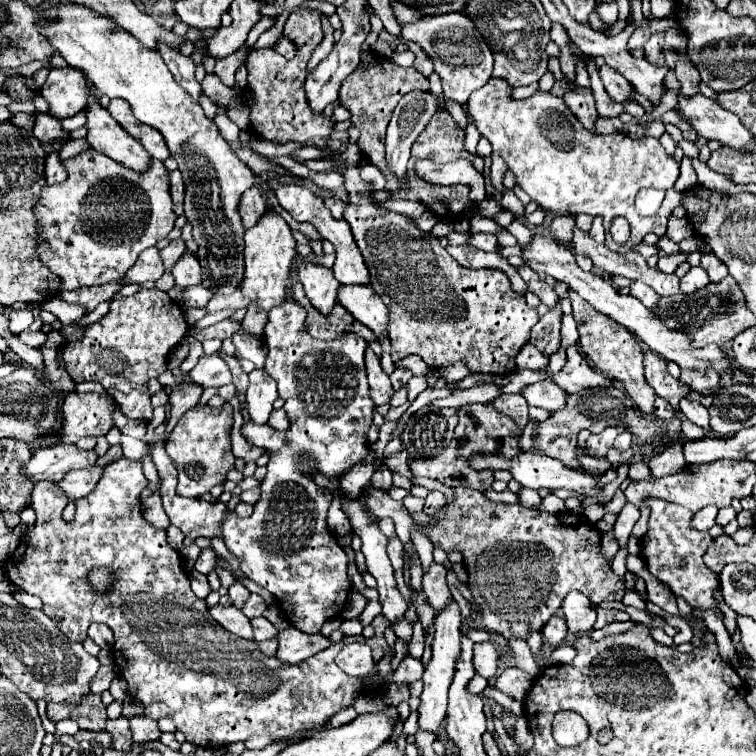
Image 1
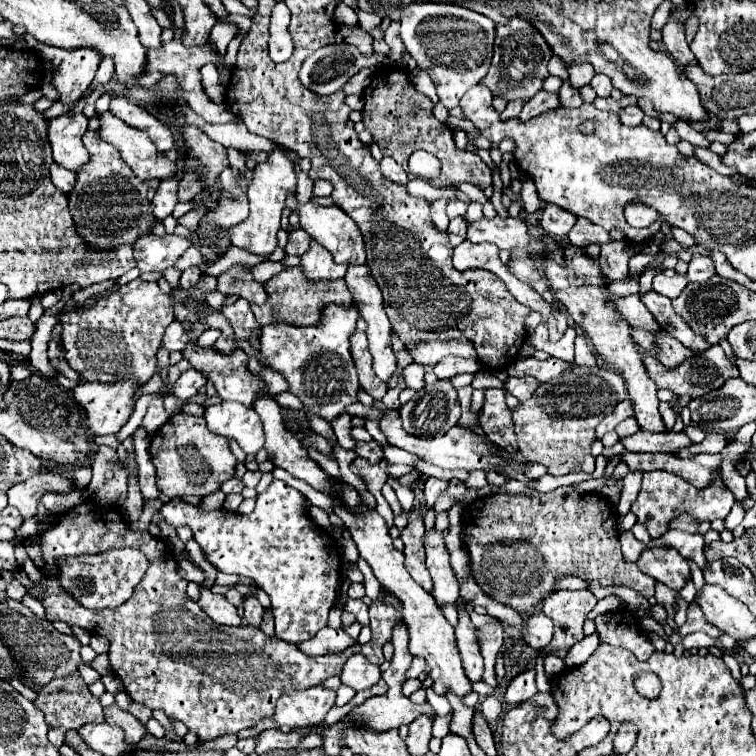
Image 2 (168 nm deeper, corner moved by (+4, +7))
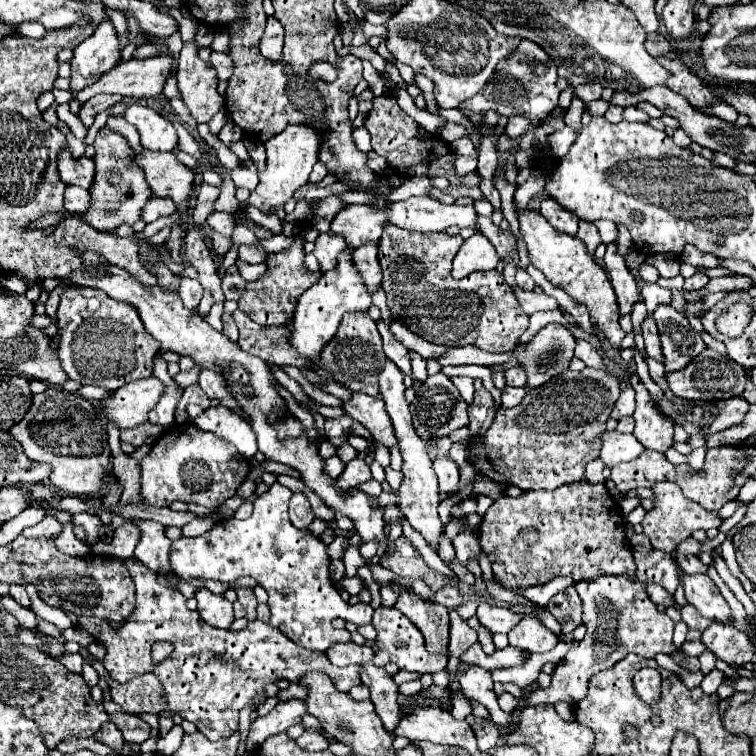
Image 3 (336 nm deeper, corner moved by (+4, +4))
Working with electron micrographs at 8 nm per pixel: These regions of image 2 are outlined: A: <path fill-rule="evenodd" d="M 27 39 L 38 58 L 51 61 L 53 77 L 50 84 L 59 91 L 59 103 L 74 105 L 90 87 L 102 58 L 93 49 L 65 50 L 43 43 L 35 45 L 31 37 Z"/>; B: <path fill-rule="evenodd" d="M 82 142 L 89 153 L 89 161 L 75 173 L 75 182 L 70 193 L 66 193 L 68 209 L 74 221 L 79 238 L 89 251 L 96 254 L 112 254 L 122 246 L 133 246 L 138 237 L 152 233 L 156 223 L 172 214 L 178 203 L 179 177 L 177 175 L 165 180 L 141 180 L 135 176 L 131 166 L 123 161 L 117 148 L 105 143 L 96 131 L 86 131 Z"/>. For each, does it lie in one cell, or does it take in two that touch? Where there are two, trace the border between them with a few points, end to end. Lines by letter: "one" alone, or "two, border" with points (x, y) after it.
A: one
B: two, border (160, 180), (152, 198), (152, 214), (159, 220)

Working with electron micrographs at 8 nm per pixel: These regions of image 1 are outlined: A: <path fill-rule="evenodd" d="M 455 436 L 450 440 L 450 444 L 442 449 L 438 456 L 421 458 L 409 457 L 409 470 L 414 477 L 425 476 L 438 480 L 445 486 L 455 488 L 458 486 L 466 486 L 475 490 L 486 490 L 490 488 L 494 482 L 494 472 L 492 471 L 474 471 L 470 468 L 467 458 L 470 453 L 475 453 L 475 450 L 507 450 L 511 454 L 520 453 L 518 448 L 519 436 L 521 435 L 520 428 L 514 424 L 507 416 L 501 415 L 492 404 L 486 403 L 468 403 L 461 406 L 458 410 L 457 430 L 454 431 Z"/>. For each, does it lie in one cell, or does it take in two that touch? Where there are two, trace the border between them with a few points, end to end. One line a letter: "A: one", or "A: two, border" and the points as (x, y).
A: one

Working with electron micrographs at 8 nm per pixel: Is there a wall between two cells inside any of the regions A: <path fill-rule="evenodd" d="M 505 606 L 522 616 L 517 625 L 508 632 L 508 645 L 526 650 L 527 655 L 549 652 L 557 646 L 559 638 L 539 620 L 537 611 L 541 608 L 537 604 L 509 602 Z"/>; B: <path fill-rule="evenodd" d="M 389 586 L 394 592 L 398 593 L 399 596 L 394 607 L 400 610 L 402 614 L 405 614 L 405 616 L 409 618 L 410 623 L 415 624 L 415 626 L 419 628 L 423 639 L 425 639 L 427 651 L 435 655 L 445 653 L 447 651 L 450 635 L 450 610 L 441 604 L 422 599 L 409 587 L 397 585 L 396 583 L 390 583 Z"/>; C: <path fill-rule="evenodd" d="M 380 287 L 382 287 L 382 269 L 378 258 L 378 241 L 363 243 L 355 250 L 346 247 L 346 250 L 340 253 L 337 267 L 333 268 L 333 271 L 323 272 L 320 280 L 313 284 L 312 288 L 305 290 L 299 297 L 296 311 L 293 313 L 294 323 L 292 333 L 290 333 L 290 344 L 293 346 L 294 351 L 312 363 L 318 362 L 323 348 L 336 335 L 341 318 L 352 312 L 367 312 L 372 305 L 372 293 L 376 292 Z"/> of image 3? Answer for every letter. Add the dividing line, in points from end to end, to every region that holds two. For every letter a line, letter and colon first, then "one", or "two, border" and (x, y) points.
A: one
B: one
C: two, border (354, 250), (352, 254), (354, 266), (360, 273), (364, 286), (371, 293)

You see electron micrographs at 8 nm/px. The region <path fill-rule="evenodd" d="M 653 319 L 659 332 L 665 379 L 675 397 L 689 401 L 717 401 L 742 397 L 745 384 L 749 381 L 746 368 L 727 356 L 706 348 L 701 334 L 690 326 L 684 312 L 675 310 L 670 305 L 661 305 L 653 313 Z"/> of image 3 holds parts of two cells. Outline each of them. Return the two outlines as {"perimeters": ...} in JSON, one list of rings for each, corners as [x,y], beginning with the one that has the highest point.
{"perimeters":[[[[661,305],[653,313],[659,332],[666,373],[682,370],[706,349],[701,334],[690,326],[686,314]]],[[[710,348],[703,350],[682,370],[664,375],[666,382],[668,382],[668,388],[672,390],[675,397],[685,398],[689,401],[717,401],[742,397],[745,384],[749,381],[746,368],[727,358],[727,356],[710,350]]]]}

